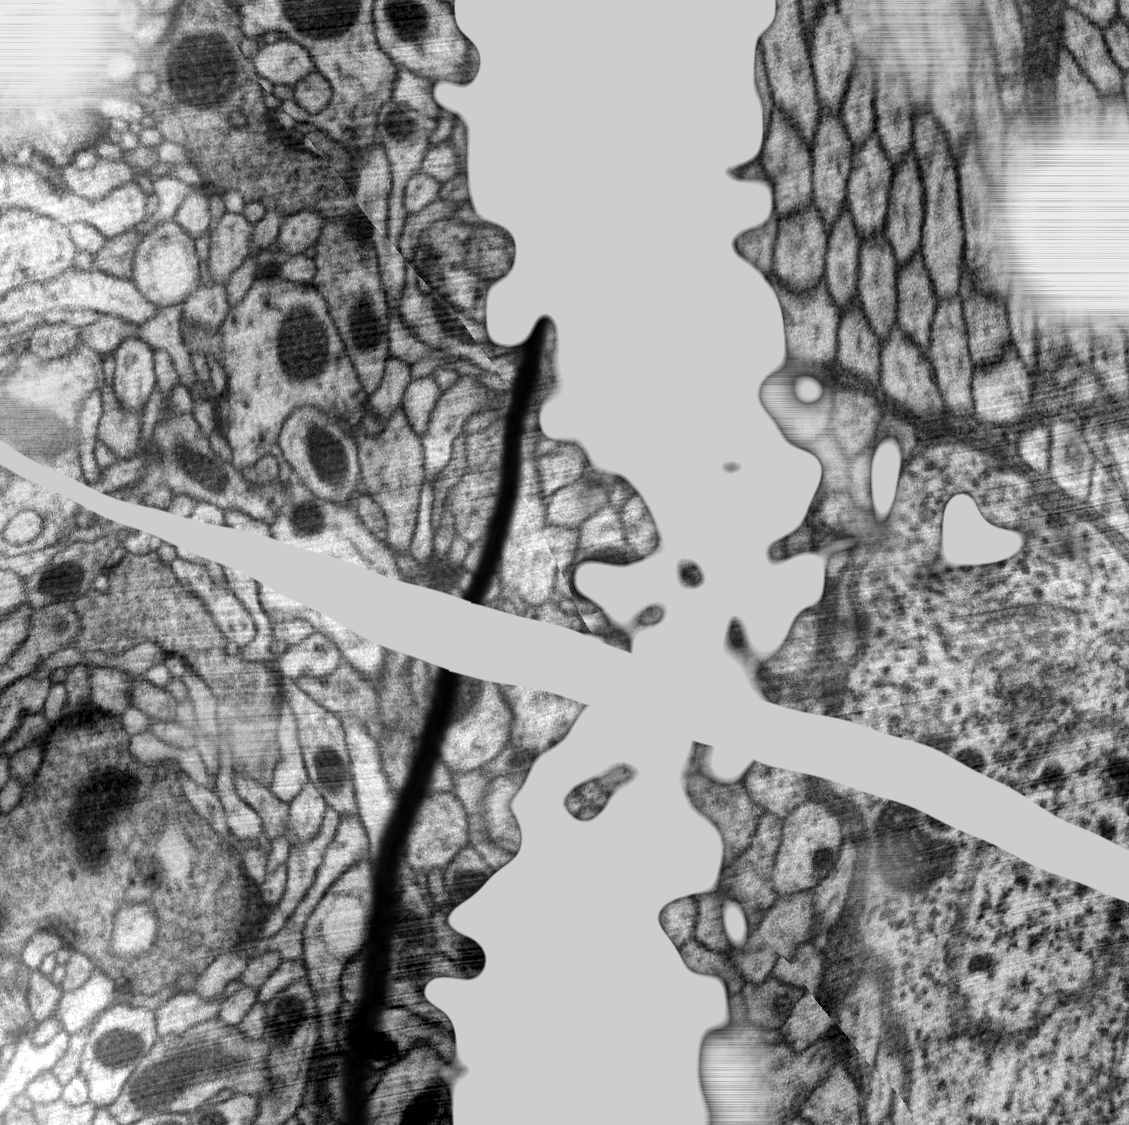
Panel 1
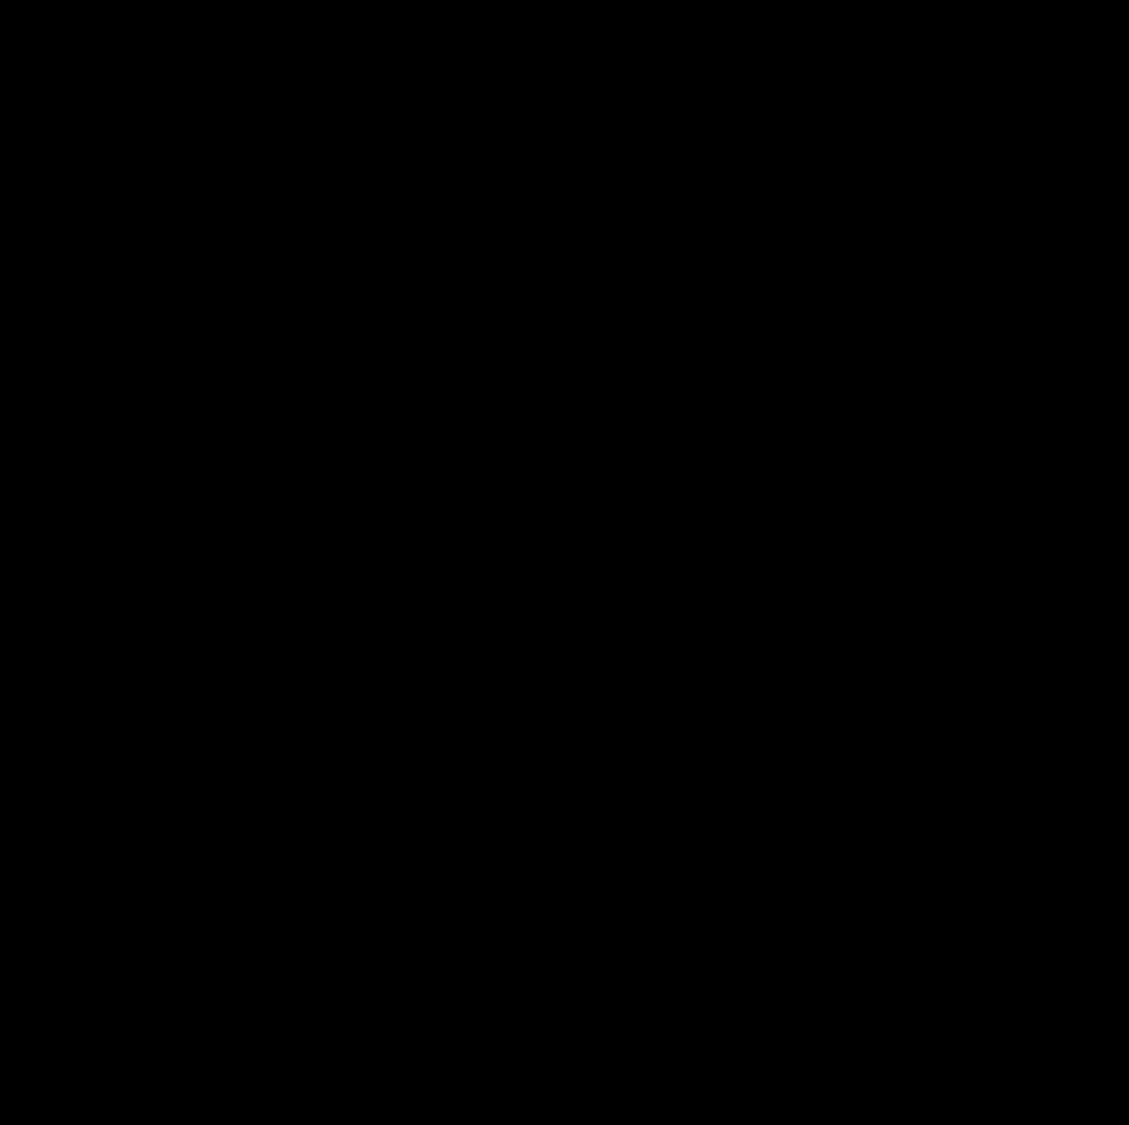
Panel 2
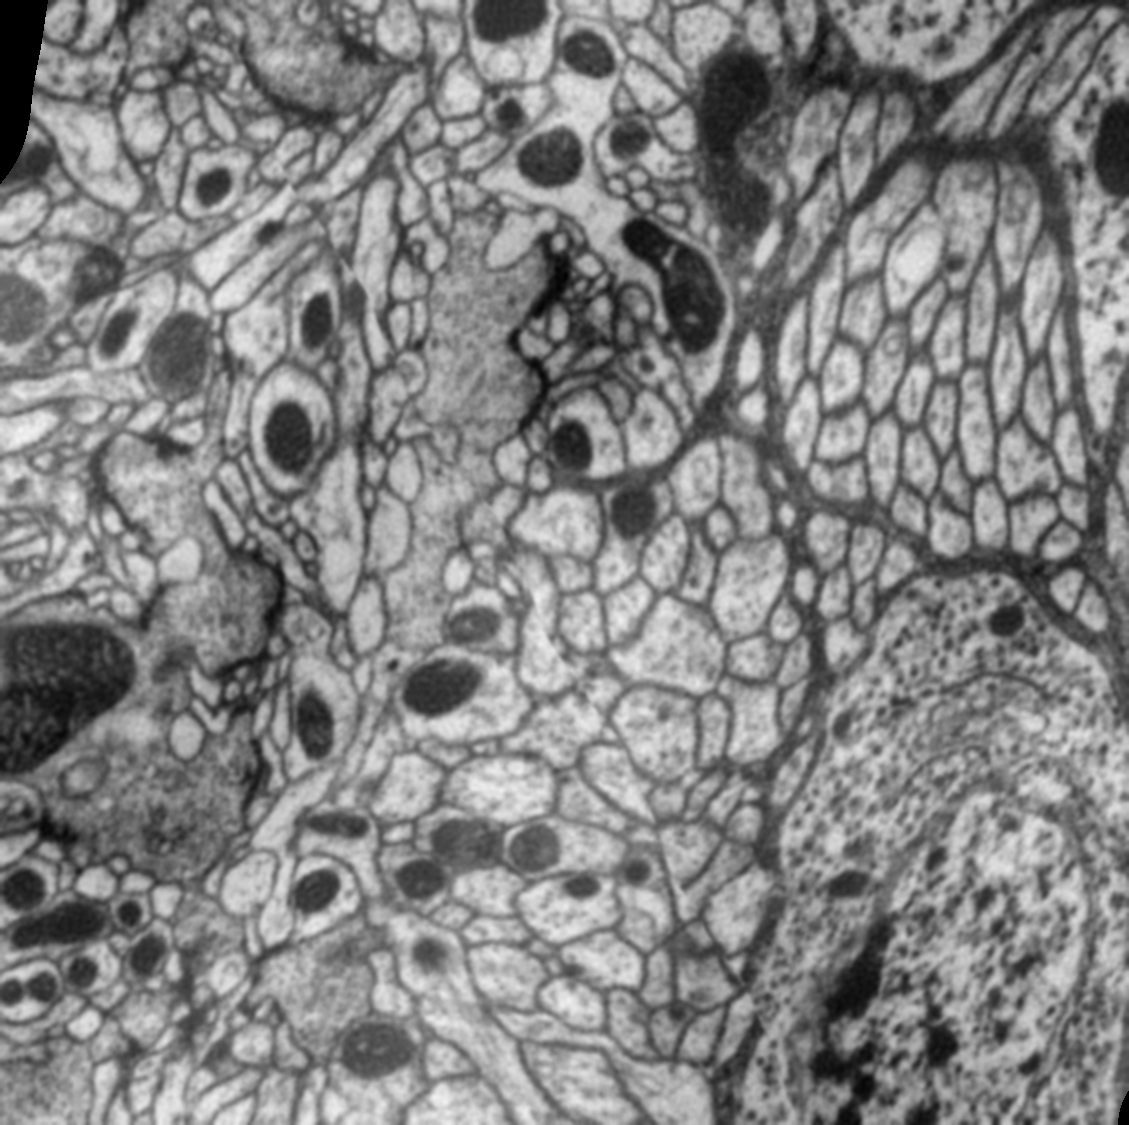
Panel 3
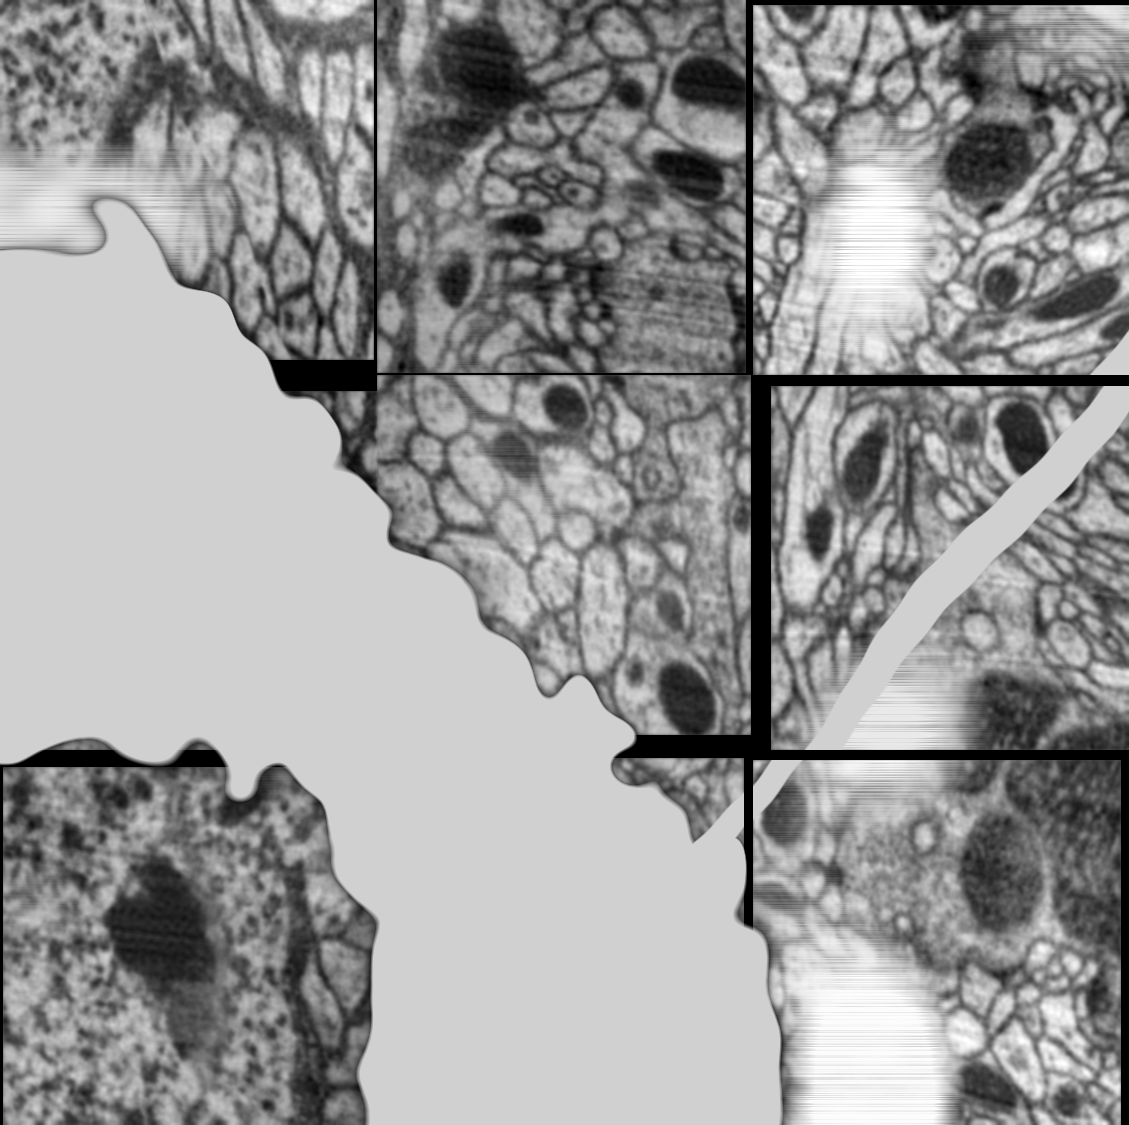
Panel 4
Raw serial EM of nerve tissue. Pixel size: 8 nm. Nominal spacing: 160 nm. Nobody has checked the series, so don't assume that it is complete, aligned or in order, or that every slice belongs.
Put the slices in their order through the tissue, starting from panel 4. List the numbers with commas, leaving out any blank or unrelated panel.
4, 3, 1

